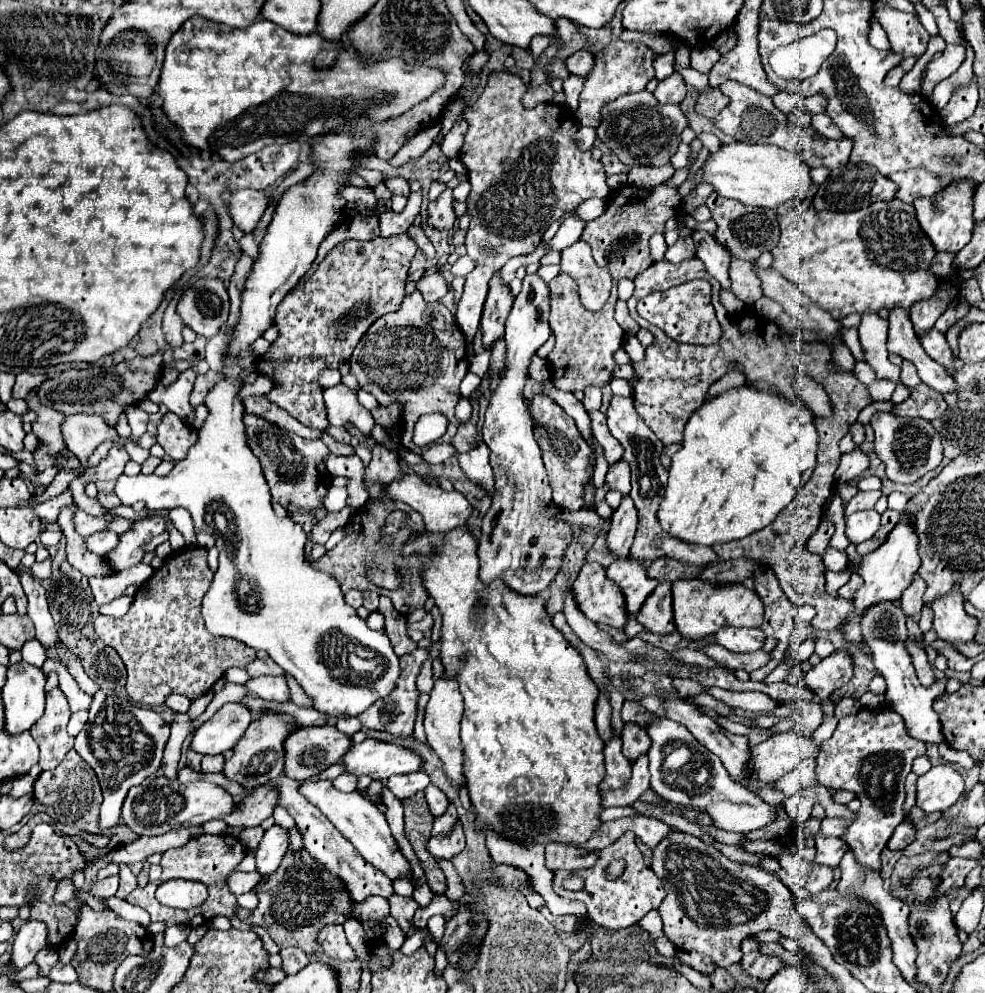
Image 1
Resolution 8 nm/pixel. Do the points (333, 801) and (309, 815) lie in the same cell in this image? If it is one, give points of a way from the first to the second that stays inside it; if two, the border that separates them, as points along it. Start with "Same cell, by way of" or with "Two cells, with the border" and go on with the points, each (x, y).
Two cells, with the border (298, 781), (300, 793), (333, 823), (333, 826), (347, 838), (370, 865), (377, 868)

